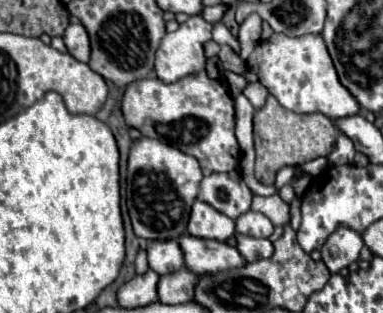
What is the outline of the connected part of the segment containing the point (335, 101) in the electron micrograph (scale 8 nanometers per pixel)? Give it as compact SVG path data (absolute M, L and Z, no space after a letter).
M273 33L269 43L259 43L255 47L247 65L259 75L259 81L269 89L269 93L289 111L323 113L333 121L361 111L357 99L341 85L321 35L287 37L283 33Z

